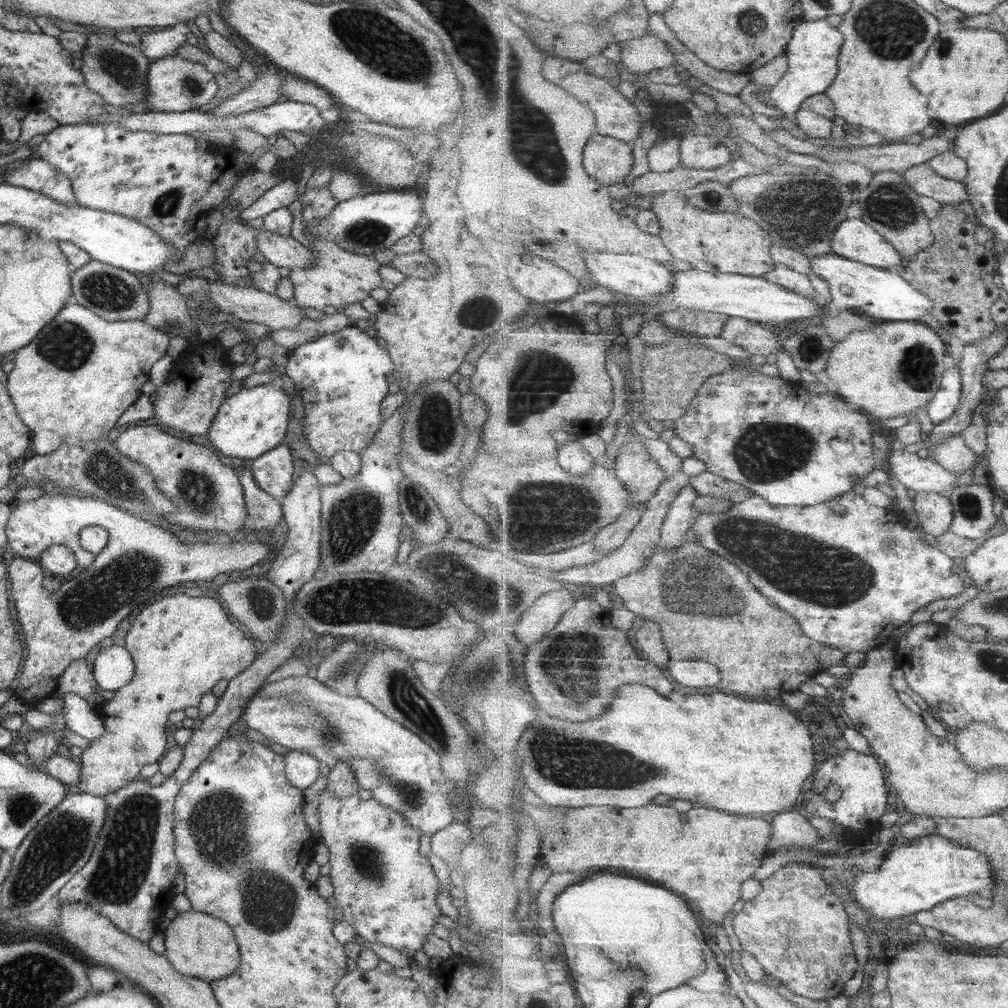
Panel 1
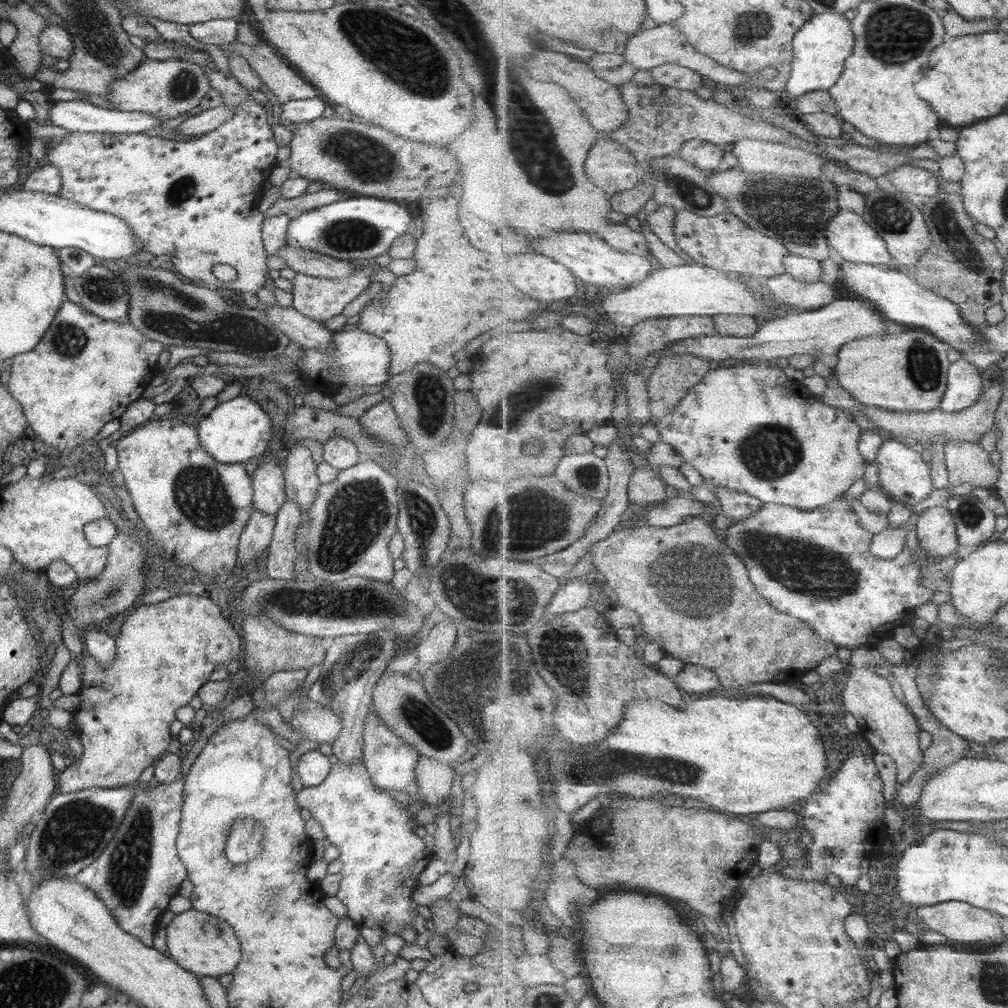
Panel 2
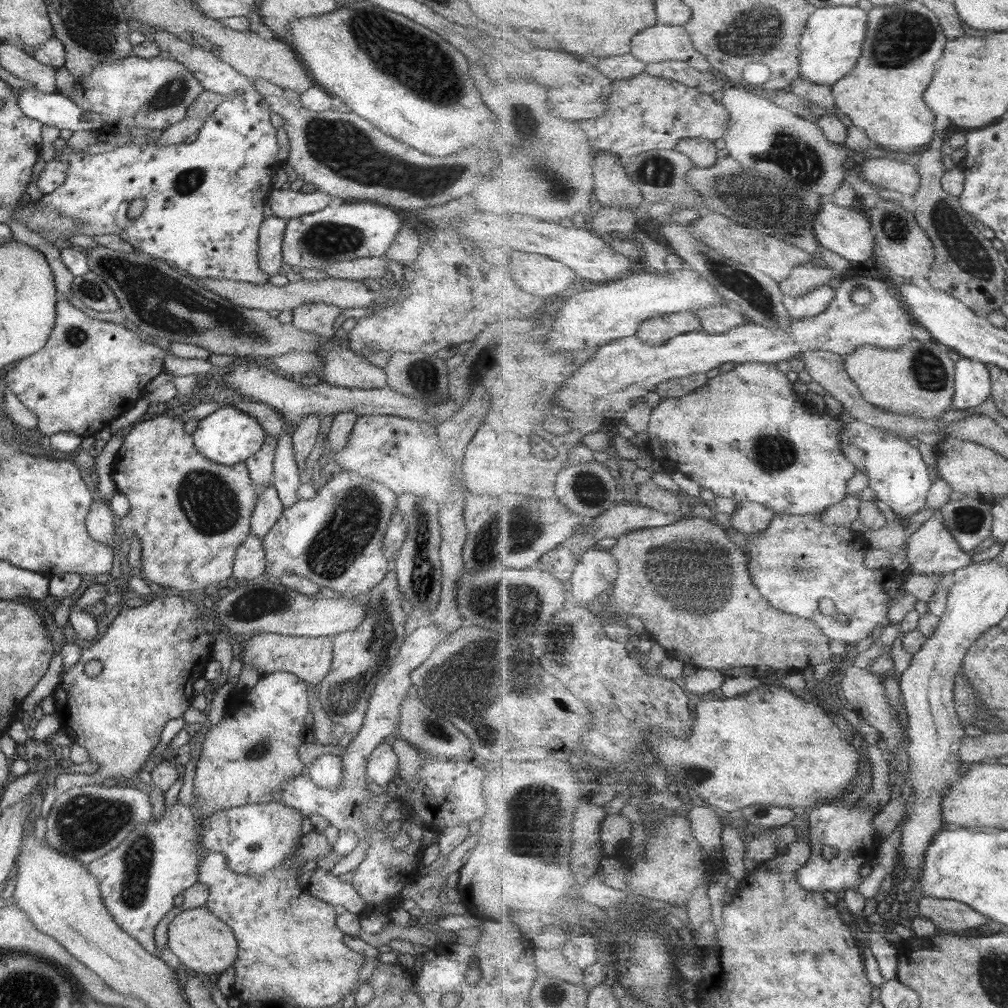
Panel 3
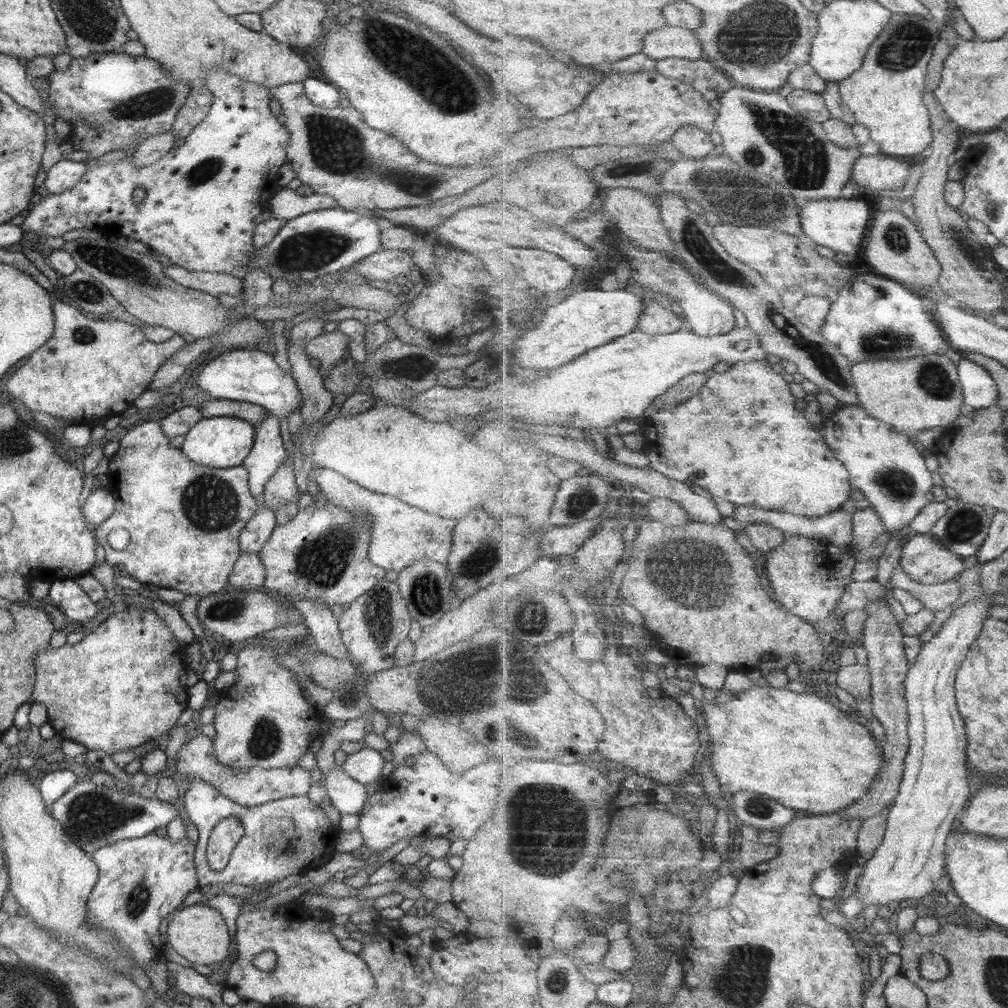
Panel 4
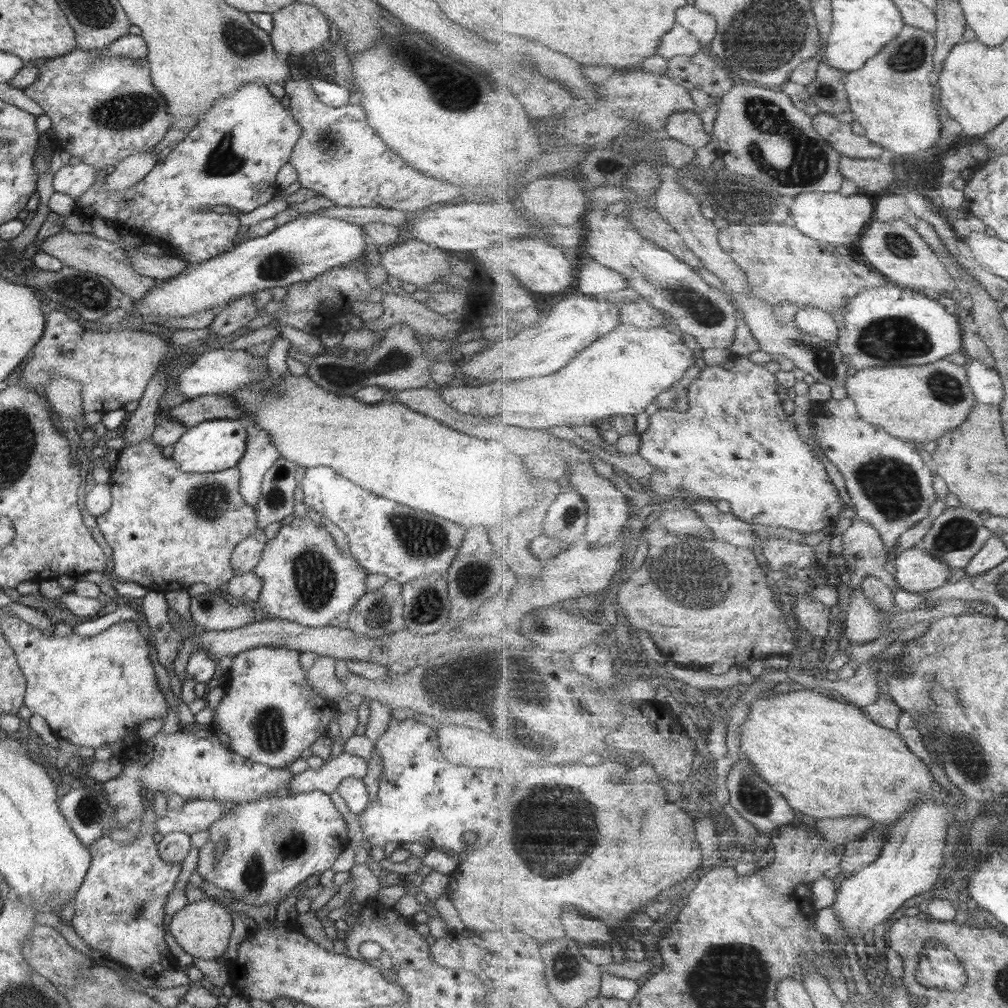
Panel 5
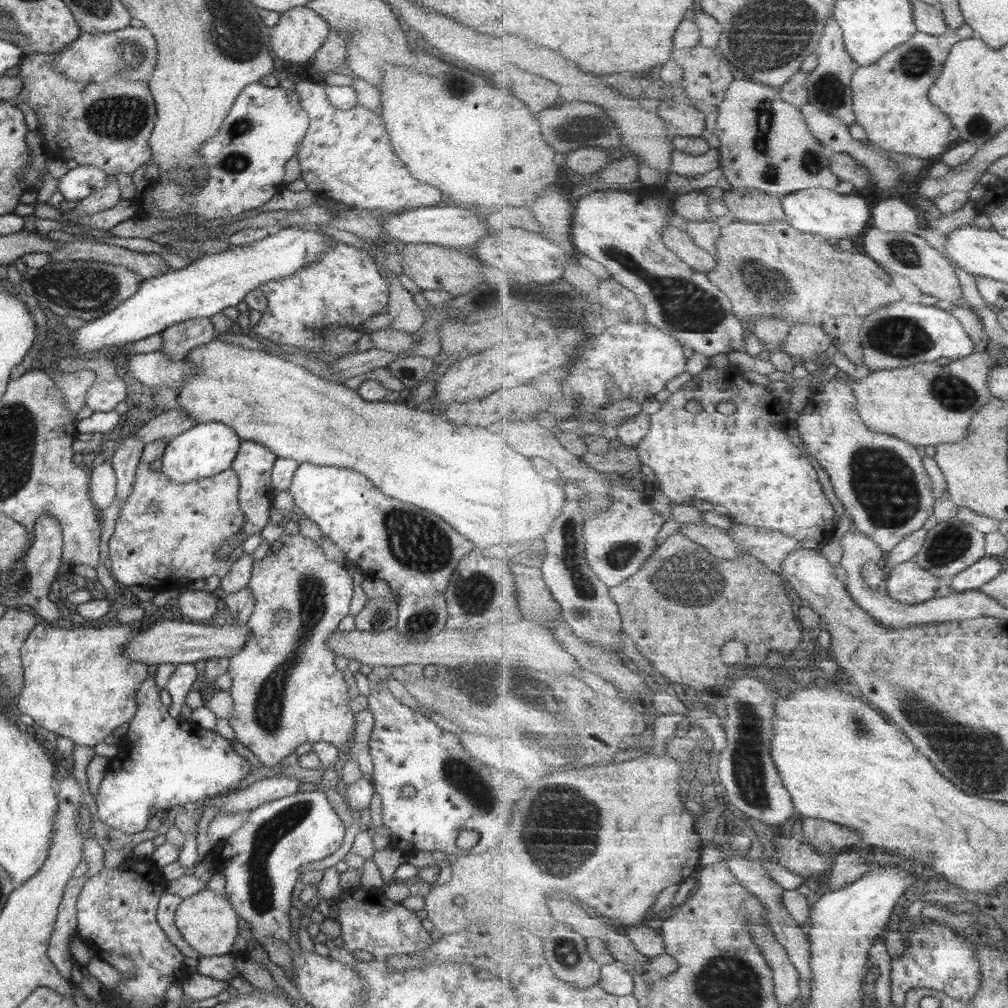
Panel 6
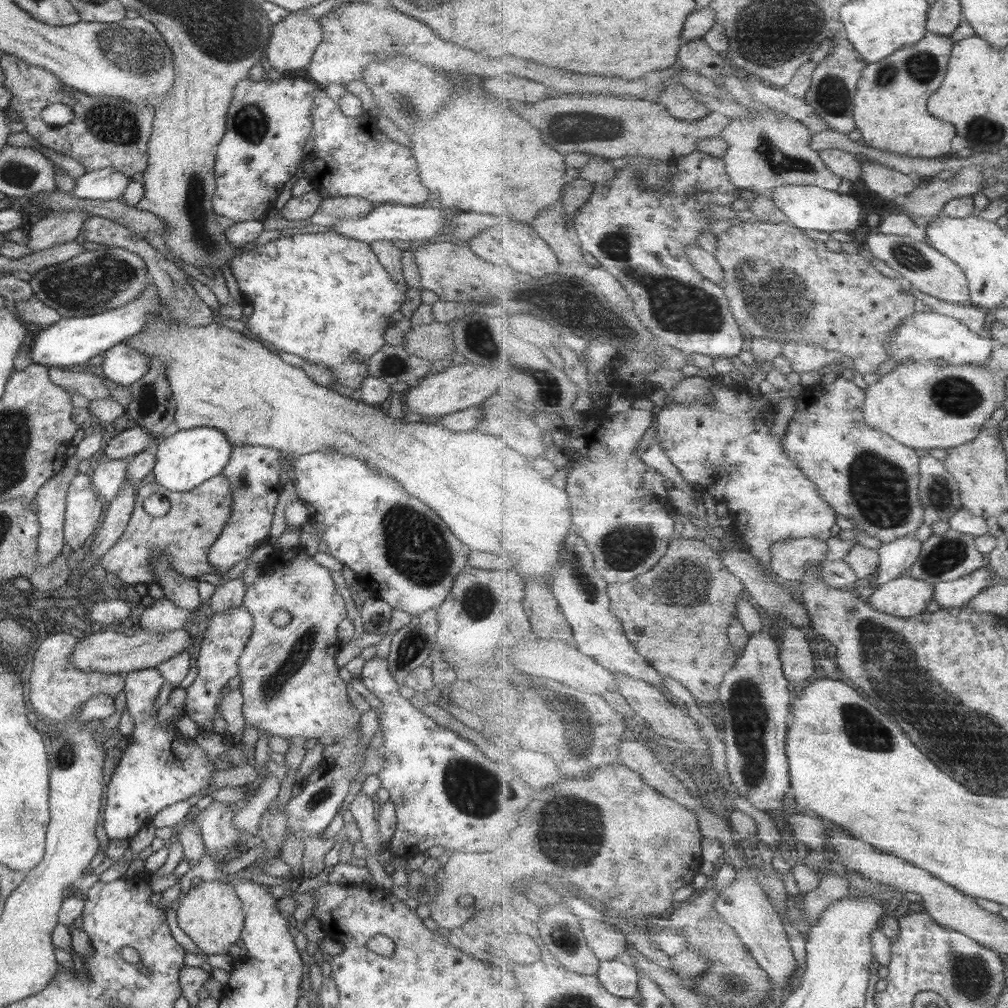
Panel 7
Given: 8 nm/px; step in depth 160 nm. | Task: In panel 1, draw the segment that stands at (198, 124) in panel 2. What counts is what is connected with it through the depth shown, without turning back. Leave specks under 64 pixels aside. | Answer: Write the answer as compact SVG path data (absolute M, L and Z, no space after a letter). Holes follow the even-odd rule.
M271 68L257 76L249 87L226 98L208 112L215 117L233 117L275 103L276 98L280 96L280 78Z

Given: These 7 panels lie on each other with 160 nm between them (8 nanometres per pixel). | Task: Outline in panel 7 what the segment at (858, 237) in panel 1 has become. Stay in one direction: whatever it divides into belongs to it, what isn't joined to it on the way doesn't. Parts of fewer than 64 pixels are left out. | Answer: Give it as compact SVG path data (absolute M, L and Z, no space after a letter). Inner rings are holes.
M815 185L778 186L770 193L776 205L790 218L790 222L803 230L818 230L821 232L848 232L859 228L863 218L861 202L846 194L839 194L825 187Z

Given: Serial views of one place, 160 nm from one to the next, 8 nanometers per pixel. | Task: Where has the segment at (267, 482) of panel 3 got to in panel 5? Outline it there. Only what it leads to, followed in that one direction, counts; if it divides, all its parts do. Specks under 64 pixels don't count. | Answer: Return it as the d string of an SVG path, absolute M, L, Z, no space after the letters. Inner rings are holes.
M252 422L244 423L246 432L245 452L237 462L239 471L238 492L245 505L255 508L261 495L263 476L280 454L272 445L268 434Z

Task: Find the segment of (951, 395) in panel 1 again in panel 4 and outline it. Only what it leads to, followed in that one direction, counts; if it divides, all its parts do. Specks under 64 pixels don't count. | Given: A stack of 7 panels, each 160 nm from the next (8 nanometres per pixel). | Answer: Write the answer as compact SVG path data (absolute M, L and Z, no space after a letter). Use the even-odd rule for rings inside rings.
M962 356L958 362L958 374L964 386L966 404L977 411L998 404L998 384L984 366Z

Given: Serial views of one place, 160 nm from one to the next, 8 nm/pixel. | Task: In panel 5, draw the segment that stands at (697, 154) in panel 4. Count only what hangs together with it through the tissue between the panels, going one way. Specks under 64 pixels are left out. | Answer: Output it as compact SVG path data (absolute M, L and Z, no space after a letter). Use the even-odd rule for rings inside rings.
M695 111L674 112L669 116L663 134L696 149L711 142L711 135L705 132L703 122Z

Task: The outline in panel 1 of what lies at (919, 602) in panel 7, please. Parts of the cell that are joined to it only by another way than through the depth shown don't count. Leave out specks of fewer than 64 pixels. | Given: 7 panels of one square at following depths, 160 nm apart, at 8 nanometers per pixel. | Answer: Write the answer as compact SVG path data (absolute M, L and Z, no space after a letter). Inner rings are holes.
M917 493L913 508L918 522L921 522L922 531L930 540L934 541L950 530L954 511L947 493Z

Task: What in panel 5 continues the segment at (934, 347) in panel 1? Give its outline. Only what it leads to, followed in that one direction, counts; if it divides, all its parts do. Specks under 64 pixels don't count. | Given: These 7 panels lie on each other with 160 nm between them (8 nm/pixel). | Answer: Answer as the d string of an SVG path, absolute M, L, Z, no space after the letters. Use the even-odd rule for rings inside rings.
M945 359L921 366L866 368L846 378L846 392L847 396L856 402L861 418L876 423L897 438L921 443L931 442L931 440L939 442L948 433L959 428L969 418L978 402L970 385L965 364L957 365Z

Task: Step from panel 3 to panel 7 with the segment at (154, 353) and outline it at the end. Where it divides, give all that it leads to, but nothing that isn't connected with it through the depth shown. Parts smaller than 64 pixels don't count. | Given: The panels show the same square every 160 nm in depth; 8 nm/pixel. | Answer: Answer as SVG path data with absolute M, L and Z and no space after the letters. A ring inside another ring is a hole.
M49 368L48 377L53 384L65 388L69 394L79 393L89 401L110 398L109 392L105 392L105 388L110 385L105 383L103 379L90 373L90 371L67 371L59 368Z

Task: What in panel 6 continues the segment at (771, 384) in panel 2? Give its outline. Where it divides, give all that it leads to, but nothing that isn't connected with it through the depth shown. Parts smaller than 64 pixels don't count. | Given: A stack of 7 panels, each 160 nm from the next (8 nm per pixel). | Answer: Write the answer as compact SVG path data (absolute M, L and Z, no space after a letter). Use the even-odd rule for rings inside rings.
M727 365L723 369L715 369L707 366L703 371L693 377L691 382L688 382L687 387L676 393L671 393L669 399L661 404L661 408L656 413L652 414L652 425L647 436L636 445L636 450L641 464L651 468L655 475L656 486L655 489L663 492L667 496L671 503L677 505L691 504L693 505L696 500L707 501L713 506L722 505L728 511L728 516L732 518L735 523L741 523L745 525L752 525L763 529L772 529L779 531L782 534L802 541L816 541L819 546L826 544L833 539L835 534L836 522L838 515L835 513L833 504L829 502L829 498L823 494L823 486L819 484L819 476L817 476L817 470L811 466L811 462L805 458L805 455L799 446L793 444L787 437L786 430L793 427L793 420L789 417L789 414L783 411L783 404L779 401L779 397L773 396L765 386L755 384L745 379L744 373L735 365ZM689 402L699 402L702 406L702 410L696 414L692 414L687 410L687 404ZM719 402L731 402L736 407L733 414L721 414L717 410L717 404Z

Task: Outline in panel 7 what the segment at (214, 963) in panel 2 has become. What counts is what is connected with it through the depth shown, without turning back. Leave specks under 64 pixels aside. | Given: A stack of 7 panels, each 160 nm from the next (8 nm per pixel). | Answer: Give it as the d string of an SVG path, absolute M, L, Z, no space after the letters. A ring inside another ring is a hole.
M201 881L192 885L176 909L178 927L205 955L227 955L229 947L240 938L245 913L235 889L221 881Z

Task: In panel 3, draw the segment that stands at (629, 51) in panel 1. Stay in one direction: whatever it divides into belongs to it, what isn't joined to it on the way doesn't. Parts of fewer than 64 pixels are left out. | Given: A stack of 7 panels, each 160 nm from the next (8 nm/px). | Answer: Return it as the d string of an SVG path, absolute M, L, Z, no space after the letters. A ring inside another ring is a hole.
M658 23L633 38L631 54L649 65L665 60L679 60L702 71L715 71L709 60L694 46L684 26Z

